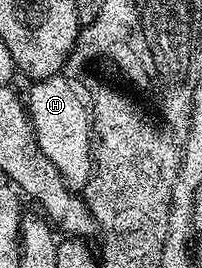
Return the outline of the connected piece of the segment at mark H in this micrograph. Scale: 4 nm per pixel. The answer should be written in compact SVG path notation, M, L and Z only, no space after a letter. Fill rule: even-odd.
M62 72L34 83L29 98L27 96L27 109L33 123L38 151L57 166L69 189L81 192L89 182L94 167L92 161L93 97L80 77L77 79L67 75ZM77 110L85 114L85 126L81 126L81 134L77 134L77 126L69 126L69 122L77 118Z

